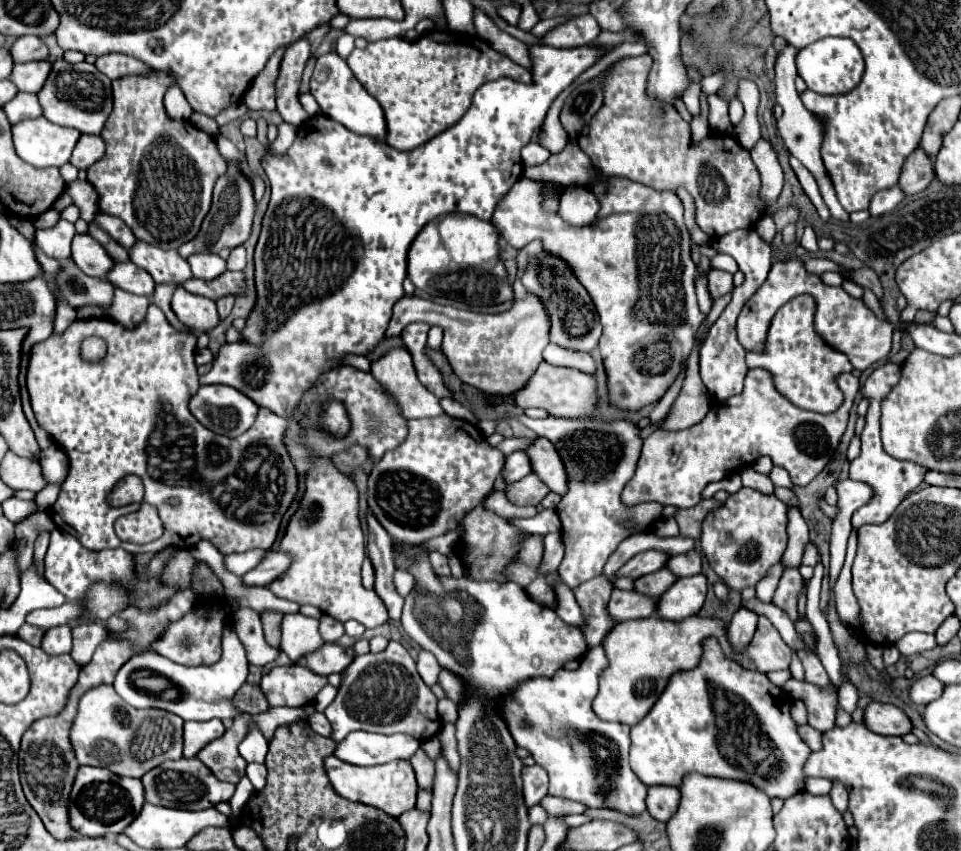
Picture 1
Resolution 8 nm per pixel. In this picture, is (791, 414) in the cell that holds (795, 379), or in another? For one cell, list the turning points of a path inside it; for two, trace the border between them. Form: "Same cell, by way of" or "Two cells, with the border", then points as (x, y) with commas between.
Two cells, with the border (758, 368), (767, 369), (772, 374), (775, 387), (792, 404), (797, 405), (801, 409), (813, 410), (824, 414), (831, 413)

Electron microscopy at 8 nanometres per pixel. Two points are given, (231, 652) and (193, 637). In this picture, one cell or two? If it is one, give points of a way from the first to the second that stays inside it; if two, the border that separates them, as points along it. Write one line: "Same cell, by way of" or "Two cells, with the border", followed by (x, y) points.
Two cells, with the border (154, 652), (181, 665), (212, 665), (219, 661), (222, 655), (222, 630), (224, 626), (231, 623)

